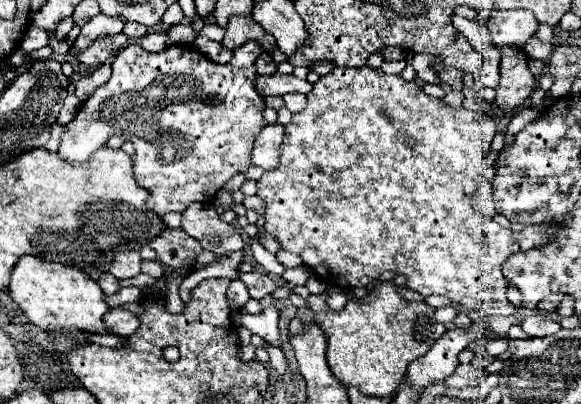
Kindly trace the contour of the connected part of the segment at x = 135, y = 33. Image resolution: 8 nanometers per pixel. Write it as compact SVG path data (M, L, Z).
M126 22L126 26L124 26L124 34L130 38L130 40L140 40L142 36L146 36L146 26L140 26L138 22Z

